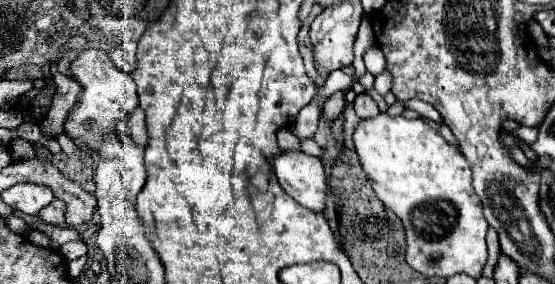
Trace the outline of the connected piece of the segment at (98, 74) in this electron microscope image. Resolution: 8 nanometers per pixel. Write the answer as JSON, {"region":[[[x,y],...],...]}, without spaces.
{"region":[[[84,50],[74,62],[72,62],[72,74],[82,86],[82,100],[76,112],[66,120],[64,132],[76,142],[76,144],[86,144],[90,148],[98,150],[98,144],[102,140],[102,132],[110,132],[118,126],[120,120],[124,120],[136,106],[138,106],[138,96],[136,96],[136,84],[130,74],[124,74],[114,66],[110,56],[102,50]]]}

